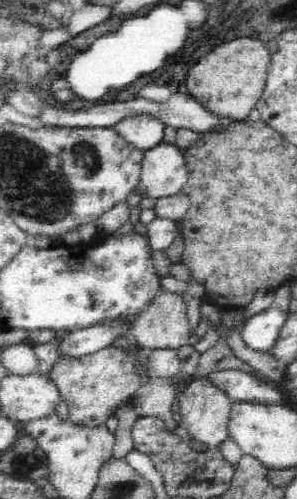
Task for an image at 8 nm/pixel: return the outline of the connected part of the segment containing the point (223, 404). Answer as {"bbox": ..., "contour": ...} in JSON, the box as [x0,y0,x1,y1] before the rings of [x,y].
{"bbox":[178,379,232,447],"contour":[[[193,379],[179,396],[178,410],[181,415],[181,425],[187,428],[191,439],[203,442],[207,447],[217,447],[228,437],[227,414],[231,406],[232,403],[227,396],[211,383],[203,379]]]}

